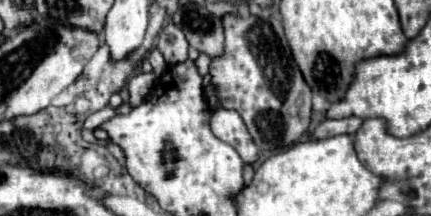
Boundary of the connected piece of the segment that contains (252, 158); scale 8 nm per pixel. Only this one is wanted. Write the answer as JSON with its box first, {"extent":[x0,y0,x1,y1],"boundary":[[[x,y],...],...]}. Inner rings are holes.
{"extent":[210,108,258,164],"boundary":[[[216,108],[210,116],[210,128],[214,136],[218,136],[222,142],[228,142],[246,164],[254,164],[258,160],[258,148],[252,142],[242,118],[234,110]]]}

